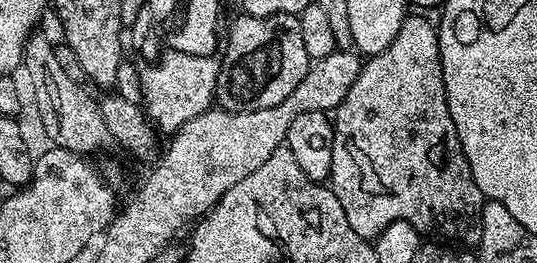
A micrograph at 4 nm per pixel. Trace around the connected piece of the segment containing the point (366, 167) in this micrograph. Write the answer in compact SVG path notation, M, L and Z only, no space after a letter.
M406 16L402 27L399 28L398 35L391 40L386 49L370 56L362 64L359 79L355 79L355 83L351 83L351 91L347 91L347 99L343 99L343 103L335 110L335 116L332 118L333 154L331 155L331 171L329 172L331 188L333 194L339 199L339 207L343 207L343 215L347 215L347 223L351 223L351 231L355 231L355 235L366 239L376 239L391 223L406 221L411 223L411 227L415 227L418 233L426 238L440 239L442 242L452 243L457 247L477 247L481 244L481 209L487 199L481 194L475 179L471 175L471 167L463 155L463 147L459 143L459 135L455 131L451 111L447 107L447 95L443 83L443 67L439 55L437 25L425 18L428 16L417 16L421 17Z

